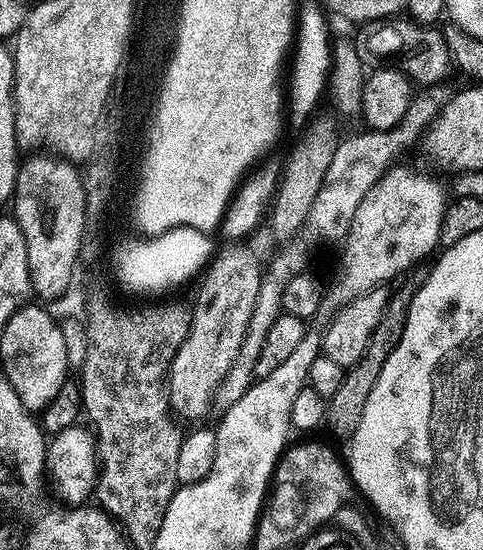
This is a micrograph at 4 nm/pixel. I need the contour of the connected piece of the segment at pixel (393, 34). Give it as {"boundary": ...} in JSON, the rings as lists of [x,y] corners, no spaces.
{"boundary":[[[391,17],[372,23],[363,23],[353,36],[354,47],[363,61],[370,65],[397,67],[418,85],[438,85],[446,70],[451,70],[450,54],[443,43],[441,30],[415,22],[413,18]]]}

